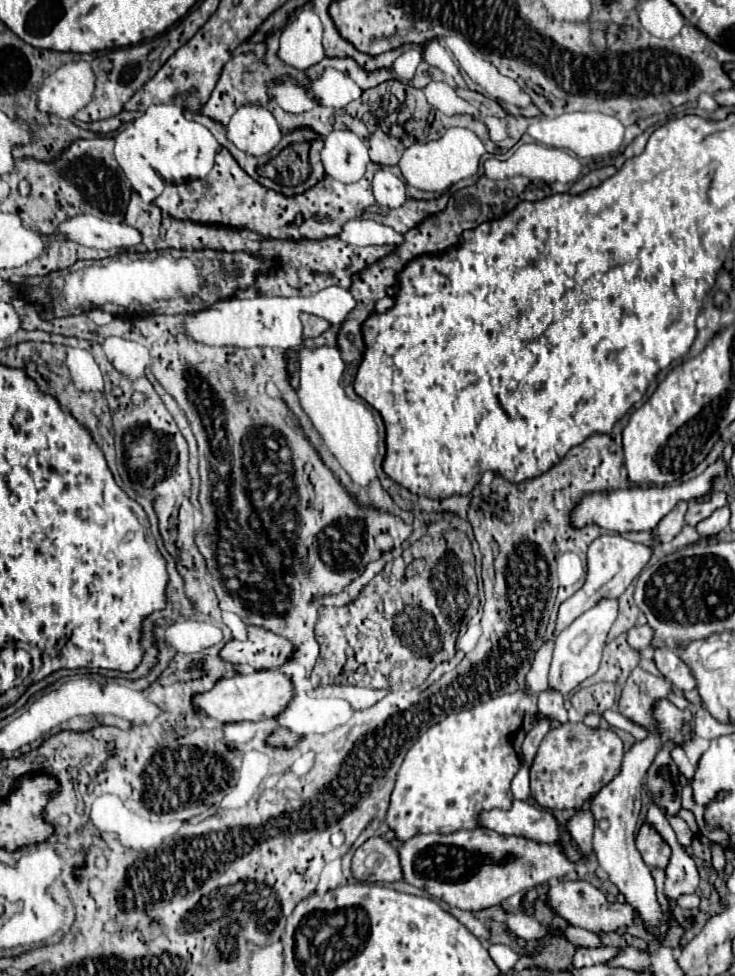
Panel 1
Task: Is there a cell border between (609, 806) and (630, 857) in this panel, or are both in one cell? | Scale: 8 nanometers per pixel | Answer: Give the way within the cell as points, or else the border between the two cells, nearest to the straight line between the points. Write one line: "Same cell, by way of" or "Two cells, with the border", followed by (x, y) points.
Same cell, by way of (626, 813)

